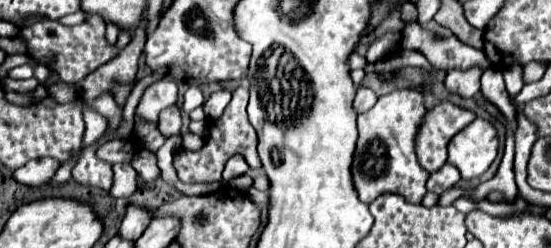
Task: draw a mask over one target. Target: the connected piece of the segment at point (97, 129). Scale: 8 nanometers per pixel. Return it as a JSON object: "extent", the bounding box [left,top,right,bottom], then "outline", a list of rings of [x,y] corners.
{"extent":[83,109,107,145],"outline":[[[85,109],[83,115],[85,115],[85,127],[87,127],[83,143],[91,145],[93,141],[97,141],[103,135],[103,131],[107,129],[107,121],[105,121],[105,117],[101,117],[99,113],[95,113],[91,109]]]}

